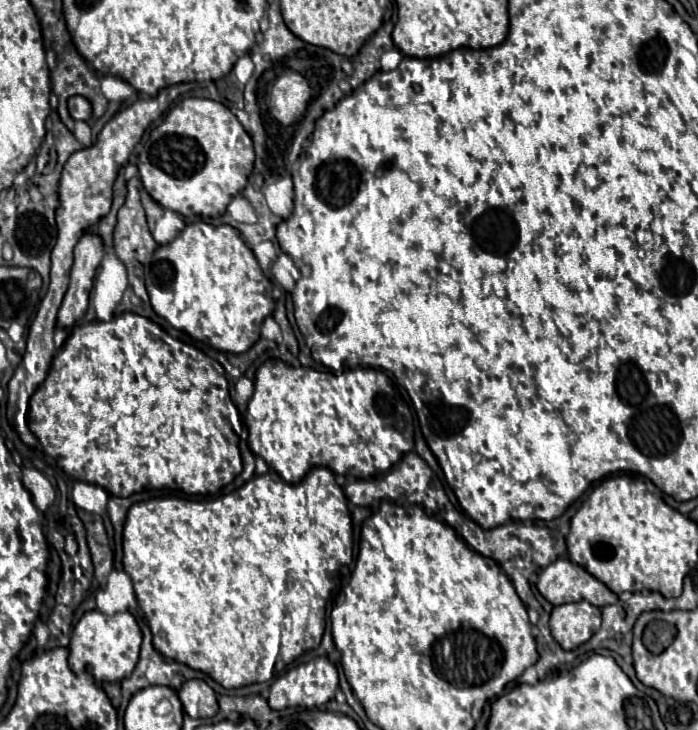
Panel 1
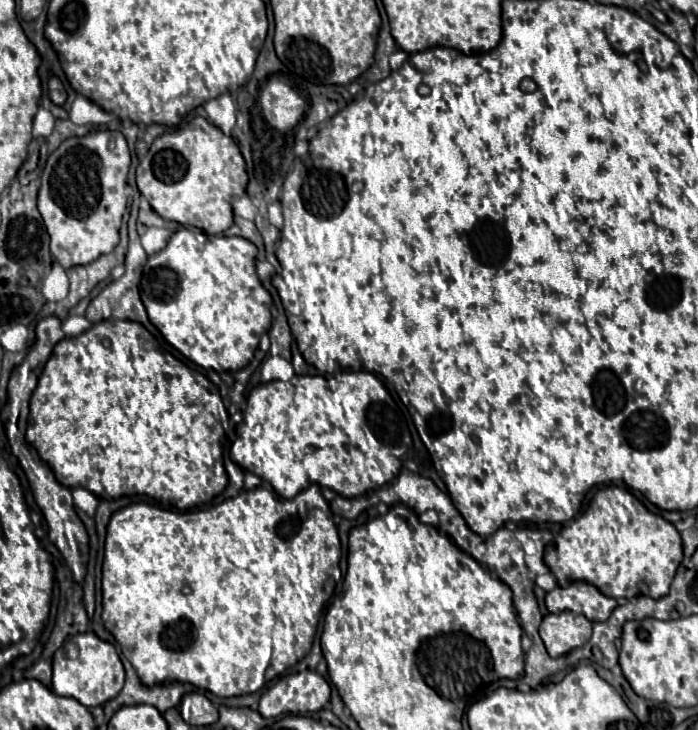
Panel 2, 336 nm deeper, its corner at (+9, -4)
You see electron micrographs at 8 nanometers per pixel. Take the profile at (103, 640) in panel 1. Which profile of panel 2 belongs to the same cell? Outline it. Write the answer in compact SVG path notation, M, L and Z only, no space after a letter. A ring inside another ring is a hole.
M93 631L69 635L53 657L53 691L63 697L73 697L85 707L103 705L117 697L125 681L123 663L109 641L99 639Z

